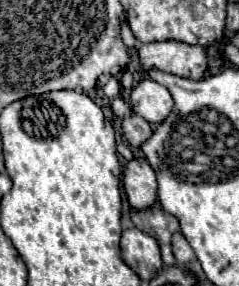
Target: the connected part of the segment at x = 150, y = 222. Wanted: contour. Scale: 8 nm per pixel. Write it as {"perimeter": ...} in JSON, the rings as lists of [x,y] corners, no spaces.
{"perimeter":[[[150,207],[150,209],[144,209],[144,211],[130,211],[130,215],[132,215],[134,225],[140,231],[144,231],[146,235],[150,235],[158,241],[164,265],[176,267],[176,261],[174,261],[172,249],[170,249],[170,237],[172,237],[174,231],[178,231],[176,217],[170,217],[160,207]]]}

